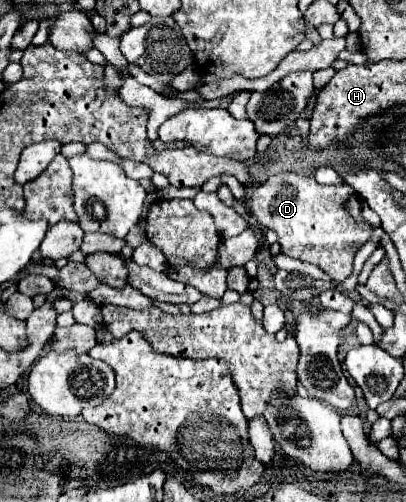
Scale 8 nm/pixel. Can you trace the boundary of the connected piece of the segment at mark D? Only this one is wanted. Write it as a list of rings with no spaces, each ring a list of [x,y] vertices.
[[[284,171],[278,175],[268,177],[264,183],[254,187],[252,197],[248,199],[248,211],[258,219],[258,223],[266,229],[276,231],[278,243],[282,247],[282,253],[306,263],[312,263],[320,267],[330,279],[344,281],[354,273],[354,255],[356,251],[372,237],[374,229],[368,221],[362,217],[362,199],[350,185],[320,185],[314,181],[314,177],[304,173],[292,173]]]

